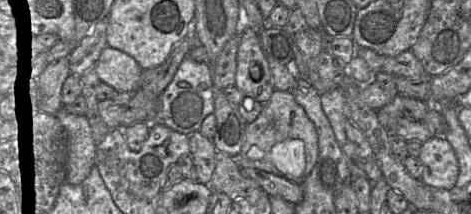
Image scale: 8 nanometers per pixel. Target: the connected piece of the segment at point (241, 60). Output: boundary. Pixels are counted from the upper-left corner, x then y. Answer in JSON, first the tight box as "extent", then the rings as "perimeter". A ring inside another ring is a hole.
{"extent":[235,27,273,103],"perimeter":[[[247,27],[241,34],[237,52],[235,87],[245,96],[266,103],[273,92],[273,77],[259,34]]]}

